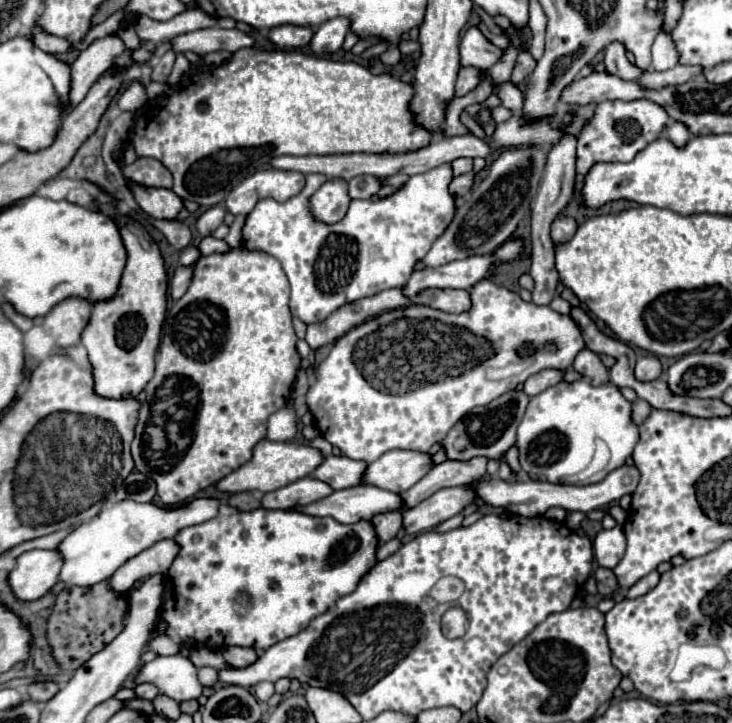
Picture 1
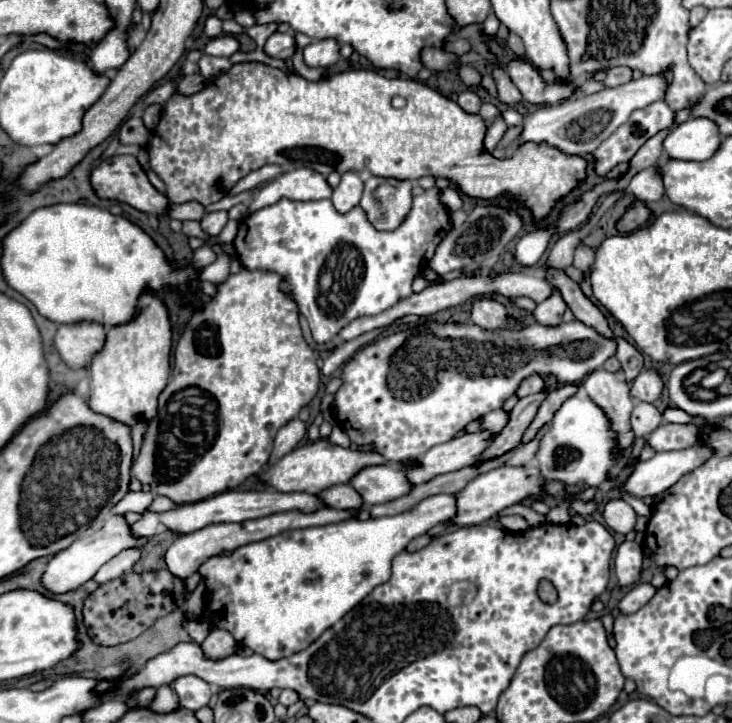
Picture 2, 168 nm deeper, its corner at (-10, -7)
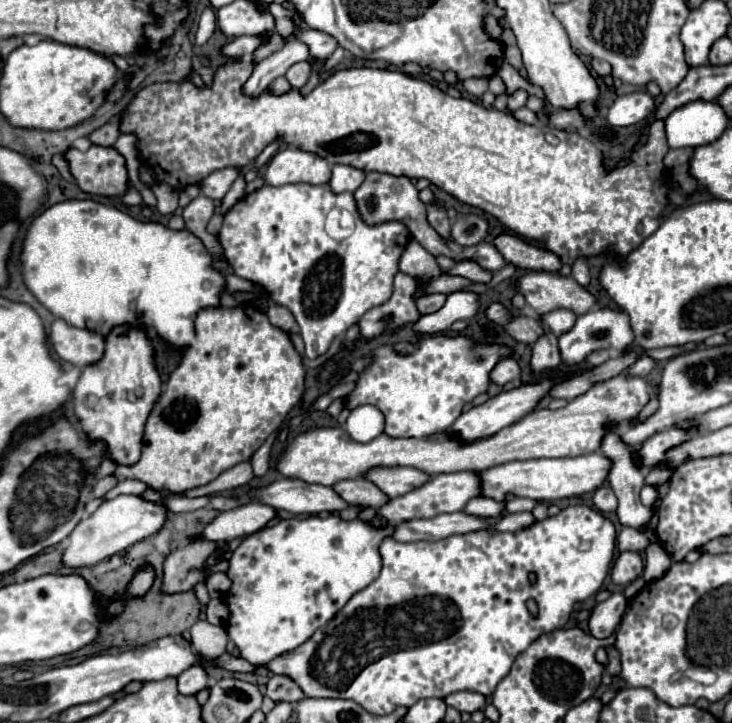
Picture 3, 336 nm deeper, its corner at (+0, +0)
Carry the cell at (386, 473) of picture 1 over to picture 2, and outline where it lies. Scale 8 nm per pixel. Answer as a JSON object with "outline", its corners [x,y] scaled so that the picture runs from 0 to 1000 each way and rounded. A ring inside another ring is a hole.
{"outline":[[[669,596],[628,599],[626,604],[590,618],[582,629],[571,632],[571,646],[552,649],[552,654],[563,671],[582,668],[596,657],[645,643],[672,615],[672,610],[675,602]]]}

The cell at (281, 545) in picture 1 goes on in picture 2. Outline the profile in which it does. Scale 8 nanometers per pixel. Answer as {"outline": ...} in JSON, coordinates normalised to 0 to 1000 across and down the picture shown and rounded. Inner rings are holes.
{"outline":[[[601,682],[577,690],[563,704],[544,712],[500,721],[473,718],[454,726],[388,734],[377,743],[333,754],[314,768],[287,770],[273,784],[273,795],[281,801],[284,815],[292,817],[292,828],[284,840],[290,862],[301,870],[314,873],[325,892],[336,892],[347,903],[369,914],[380,914],[385,909],[396,909],[407,900],[415,900],[445,870],[451,870],[478,842],[484,842],[503,820],[508,820],[511,812],[533,801],[536,773],[549,765],[566,743],[585,737],[598,723],[620,718],[620,712],[623,685]]]}

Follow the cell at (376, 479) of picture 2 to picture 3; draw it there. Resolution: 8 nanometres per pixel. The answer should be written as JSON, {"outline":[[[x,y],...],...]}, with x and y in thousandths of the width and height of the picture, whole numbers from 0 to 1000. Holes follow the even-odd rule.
{"outline":[[[516,645],[497,656],[503,667],[511,667],[530,689],[549,686],[579,667],[587,664],[587,656],[574,653],[568,647],[549,647],[549,645]]]}

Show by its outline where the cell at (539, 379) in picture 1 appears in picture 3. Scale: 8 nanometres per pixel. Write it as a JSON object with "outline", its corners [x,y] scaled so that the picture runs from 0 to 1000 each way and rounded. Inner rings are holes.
{"outline":[[[691,495],[691,498],[680,501],[680,506],[672,512],[669,523],[672,523],[675,531],[689,534],[689,531],[702,528],[702,526],[710,523],[710,506],[708,506],[708,501],[702,495]]]}

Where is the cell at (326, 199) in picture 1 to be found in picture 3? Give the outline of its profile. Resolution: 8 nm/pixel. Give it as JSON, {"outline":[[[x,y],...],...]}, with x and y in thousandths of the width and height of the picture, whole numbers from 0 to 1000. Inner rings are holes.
{"outline":[[[456,227],[454,232],[454,246],[451,246],[451,260],[456,268],[464,266],[484,266],[497,249],[497,238],[481,230],[470,230],[470,227]]]}

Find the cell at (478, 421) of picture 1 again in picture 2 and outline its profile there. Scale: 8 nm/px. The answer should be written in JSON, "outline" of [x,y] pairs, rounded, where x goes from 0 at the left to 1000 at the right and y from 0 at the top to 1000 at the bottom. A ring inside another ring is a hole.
{"outline":[[[678,566],[678,568],[669,568],[658,577],[656,593],[669,593],[672,599],[683,599],[683,593],[689,593],[691,585],[694,585],[694,574],[686,566]]]}

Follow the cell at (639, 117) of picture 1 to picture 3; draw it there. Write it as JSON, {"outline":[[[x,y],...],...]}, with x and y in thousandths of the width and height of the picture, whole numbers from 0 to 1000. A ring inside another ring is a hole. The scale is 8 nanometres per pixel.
{"outline":[[[863,127],[844,133],[825,158],[825,169],[833,177],[852,177],[883,166],[893,155],[893,136],[885,127]]]}

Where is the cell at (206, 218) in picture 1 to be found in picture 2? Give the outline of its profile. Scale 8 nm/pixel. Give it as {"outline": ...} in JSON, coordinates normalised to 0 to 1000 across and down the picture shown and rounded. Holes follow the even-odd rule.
{"outline":[[[292,292],[292,295],[281,295],[276,300],[273,311],[276,311],[279,322],[295,328],[303,320],[303,314],[309,311],[309,306],[311,306],[311,295],[309,292]]]}

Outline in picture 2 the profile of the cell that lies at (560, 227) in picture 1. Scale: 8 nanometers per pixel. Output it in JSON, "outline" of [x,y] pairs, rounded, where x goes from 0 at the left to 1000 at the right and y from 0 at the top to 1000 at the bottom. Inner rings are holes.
{"outline":[[[792,339],[784,347],[784,369],[792,372],[798,383],[803,383],[809,364],[811,364],[811,347],[806,342],[801,342],[801,339]]]}

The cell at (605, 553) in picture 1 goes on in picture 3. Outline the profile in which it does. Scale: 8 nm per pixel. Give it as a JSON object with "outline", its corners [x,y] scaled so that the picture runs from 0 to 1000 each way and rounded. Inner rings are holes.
{"outline":[[[847,763],[836,783],[836,805],[855,811],[866,805],[877,794],[877,788],[880,788],[877,772],[869,763]]]}

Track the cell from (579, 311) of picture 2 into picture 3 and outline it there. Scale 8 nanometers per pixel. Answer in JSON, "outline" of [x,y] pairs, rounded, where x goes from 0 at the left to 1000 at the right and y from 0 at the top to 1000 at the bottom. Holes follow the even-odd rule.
{"outline":[[[686,324],[675,332],[675,340],[689,354],[691,362],[697,362],[708,371],[716,371],[716,373],[762,376],[768,371],[768,362],[757,349],[751,349],[746,343],[724,340],[716,332],[710,332],[708,326]]]}

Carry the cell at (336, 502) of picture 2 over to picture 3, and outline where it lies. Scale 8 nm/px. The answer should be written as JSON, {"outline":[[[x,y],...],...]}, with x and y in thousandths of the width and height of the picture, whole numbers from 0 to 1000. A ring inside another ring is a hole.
{"outline":[[[484,661],[484,664],[464,664],[456,672],[456,680],[475,697],[492,697],[505,703],[519,703],[530,694],[530,689],[503,664]]]}

